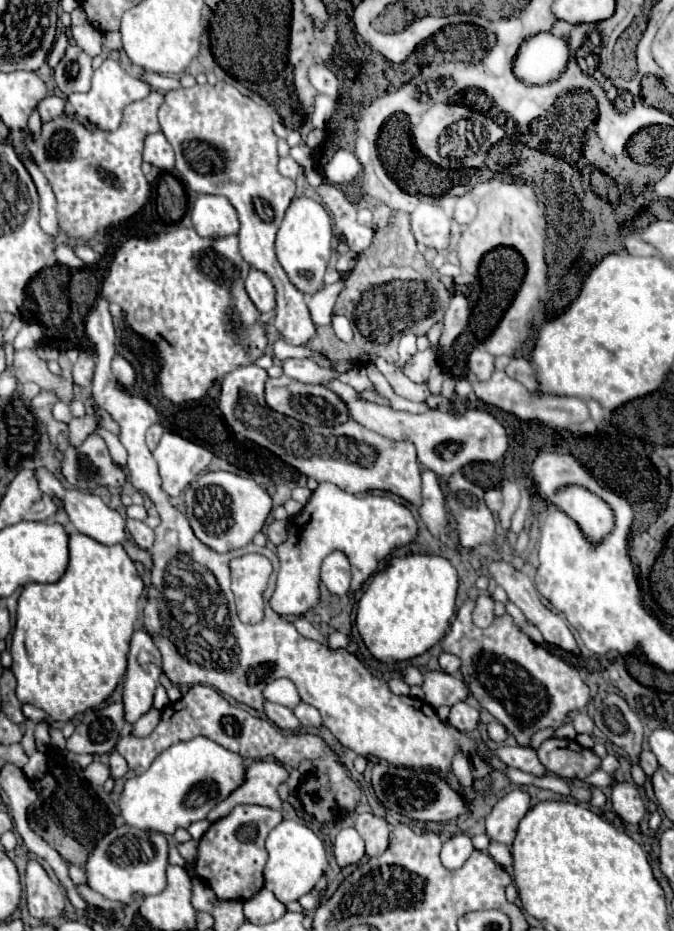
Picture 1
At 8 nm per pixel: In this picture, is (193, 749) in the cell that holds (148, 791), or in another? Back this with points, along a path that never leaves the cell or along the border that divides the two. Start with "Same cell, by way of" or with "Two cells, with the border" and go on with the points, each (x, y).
Same cell, by way of (172, 777)

